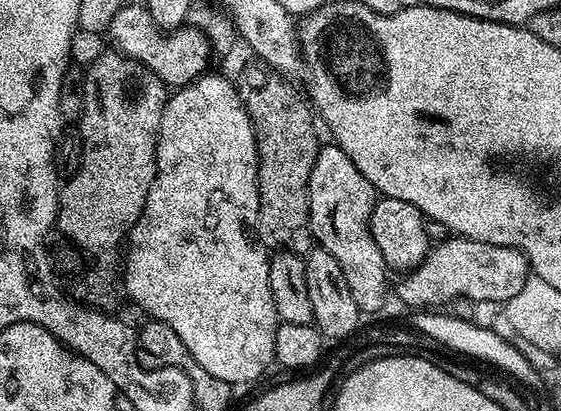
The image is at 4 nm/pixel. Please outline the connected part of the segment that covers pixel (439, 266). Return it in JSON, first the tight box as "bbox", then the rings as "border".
{"bbox":[398,235,531,307],"border":[[[457,235],[447,236],[447,241],[442,241],[433,246],[426,258],[409,270],[398,281],[398,297],[406,305],[412,307],[446,307],[444,305],[457,302],[459,299],[469,301],[501,301],[503,303],[519,294],[524,287],[526,278],[531,275],[528,259],[518,249],[512,247],[500,247],[492,243],[480,243],[467,237]]]}

